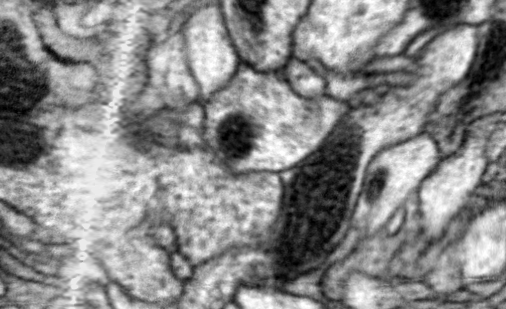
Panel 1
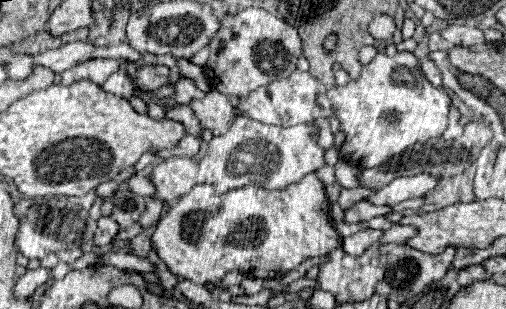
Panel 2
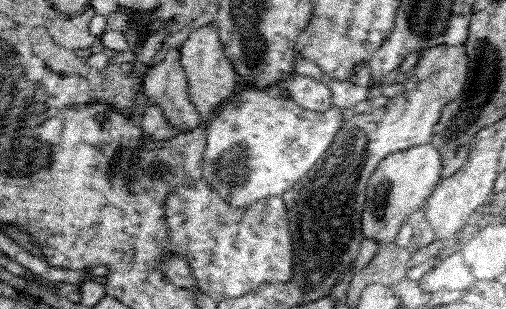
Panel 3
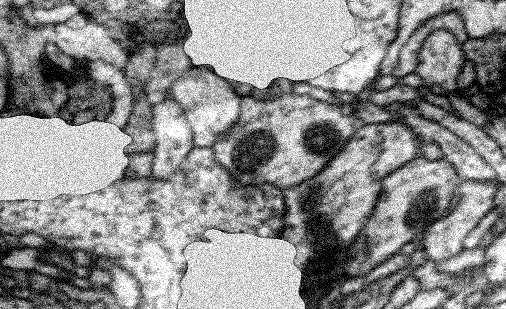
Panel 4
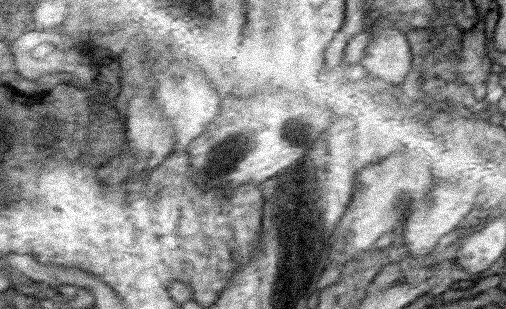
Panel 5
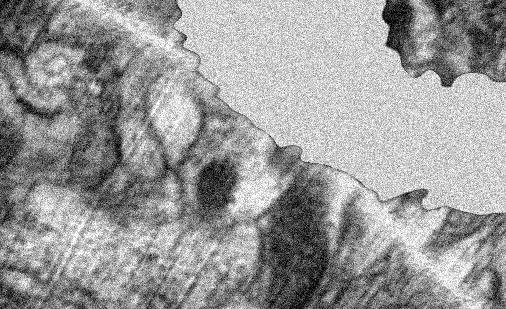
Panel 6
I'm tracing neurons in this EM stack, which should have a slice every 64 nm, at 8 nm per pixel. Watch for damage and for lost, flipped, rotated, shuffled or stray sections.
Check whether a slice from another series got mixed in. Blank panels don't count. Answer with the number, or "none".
2

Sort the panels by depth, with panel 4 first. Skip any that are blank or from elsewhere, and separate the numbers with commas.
4, 5, 6, 1, 3

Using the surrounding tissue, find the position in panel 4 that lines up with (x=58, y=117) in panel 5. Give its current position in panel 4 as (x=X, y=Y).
(x=96, y=99)

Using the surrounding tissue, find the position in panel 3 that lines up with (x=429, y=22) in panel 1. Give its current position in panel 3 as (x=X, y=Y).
(x=416, y=42)

